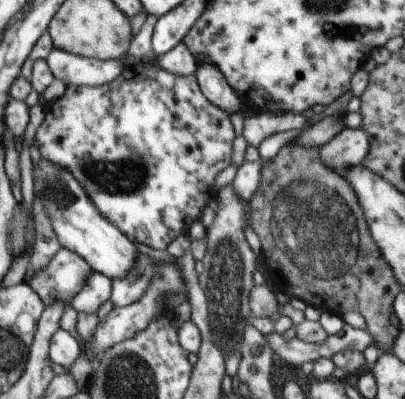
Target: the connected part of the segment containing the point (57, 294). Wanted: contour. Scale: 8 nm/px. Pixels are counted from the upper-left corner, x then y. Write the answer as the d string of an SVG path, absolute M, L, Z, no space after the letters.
M62 248L47 269L36 275L29 284L42 299L45 307L54 301L70 305L76 293L86 285L92 267L72 251Z

